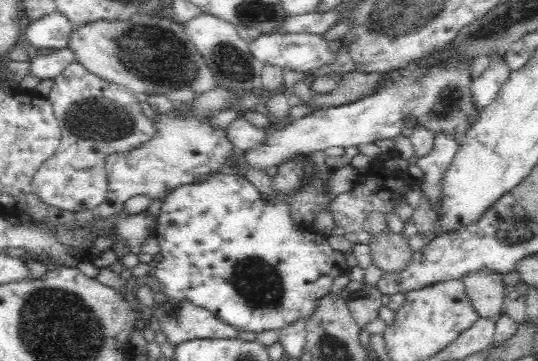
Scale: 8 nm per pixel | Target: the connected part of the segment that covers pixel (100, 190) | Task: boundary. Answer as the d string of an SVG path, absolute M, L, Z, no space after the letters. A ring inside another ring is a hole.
M77 62L67 65L57 78L47 99L51 103L54 116L60 127L60 143L55 154L47 159L34 172L29 191L39 201L70 213L88 213L102 202L109 194L109 178L106 173L107 158L115 153L125 153L153 136L156 124L149 120L139 106L140 102L126 86L109 82L91 74Z

